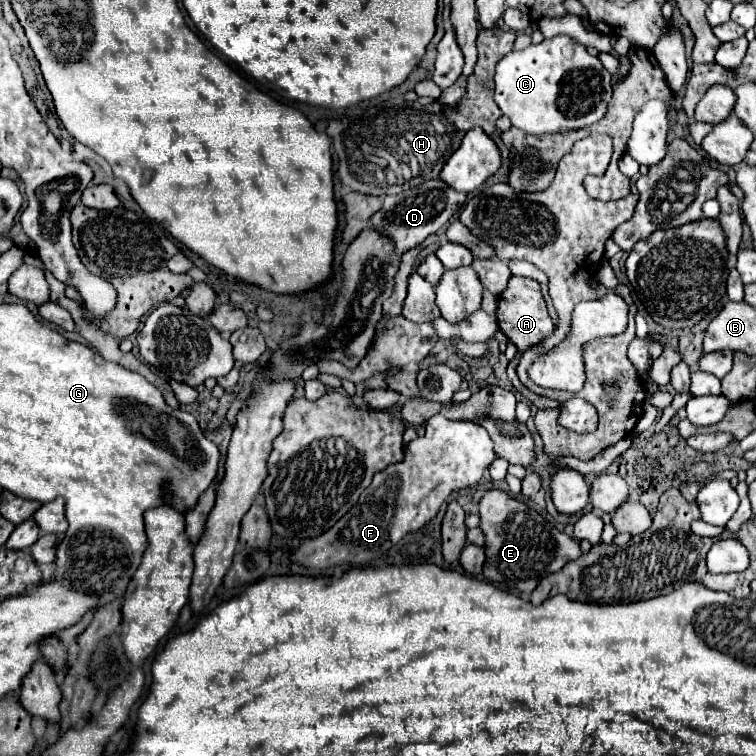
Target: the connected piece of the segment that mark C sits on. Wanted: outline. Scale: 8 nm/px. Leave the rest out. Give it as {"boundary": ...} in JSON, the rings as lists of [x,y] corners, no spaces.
{"boundary":[[[566,35],[544,39],[540,45],[530,45],[524,51],[508,53],[496,65],[494,83],[496,83],[496,91],[494,91],[496,103],[502,109],[502,113],[512,121],[514,127],[532,135],[562,133],[562,131],[590,127],[606,115],[610,95],[612,95],[612,77],[600,63],[600,59],[588,55],[586,47],[582,47],[580,43],[572,41]]]}

